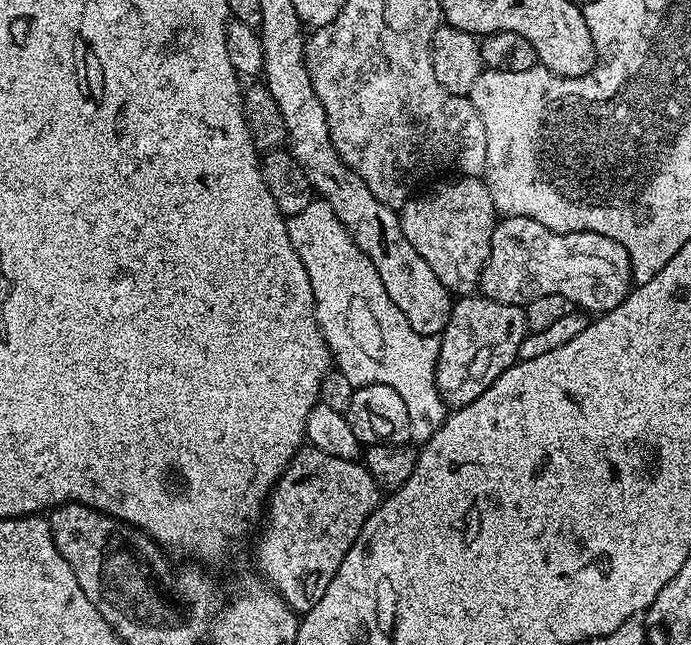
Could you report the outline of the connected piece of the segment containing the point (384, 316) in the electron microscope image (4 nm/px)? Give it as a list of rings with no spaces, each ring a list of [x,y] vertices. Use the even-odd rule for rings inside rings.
[[[313,198],[310,206],[306,206],[306,210],[302,210],[302,214],[294,214],[293,216],[287,217],[286,223],[288,225],[288,233],[290,234],[290,242],[294,246],[298,258],[302,258],[302,266],[306,266],[306,274],[310,278],[310,286],[314,290],[316,321],[322,330],[325,342],[328,344],[328,351],[331,359],[334,361],[335,371],[346,374],[346,379],[352,383],[353,389],[361,388],[367,384],[390,386],[390,390],[394,390],[402,398],[402,402],[406,405],[406,414],[410,414],[411,439],[417,445],[423,446],[440,429],[446,415],[446,405],[436,389],[436,359],[440,353],[439,336],[418,334],[418,330],[413,330],[410,322],[406,322],[406,314],[402,314],[402,310],[398,310],[398,306],[394,306],[394,302],[390,302],[390,294],[386,294],[386,286],[382,286],[382,278],[378,278],[378,270],[374,266],[374,262],[370,262],[370,258],[366,258],[366,254],[354,242],[354,238],[348,233],[346,226],[342,226],[342,222],[338,218],[338,214],[334,214],[334,206],[330,206],[330,202]]]

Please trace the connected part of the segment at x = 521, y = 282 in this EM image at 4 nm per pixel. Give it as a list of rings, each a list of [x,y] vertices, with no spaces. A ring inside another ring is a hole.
[[[505,216],[497,223],[488,261],[480,271],[479,291],[486,298],[503,304],[529,304],[534,298],[542,298],[542,294],[562,294],[577,309],[588,314],[603,314],[614,310],[625,300],[630,291],[632,280],[632,263],[628,251],[614,238],[606,238],[597,232],[555,232],[542,222],[534,222],[534,218],[525,216]]]

